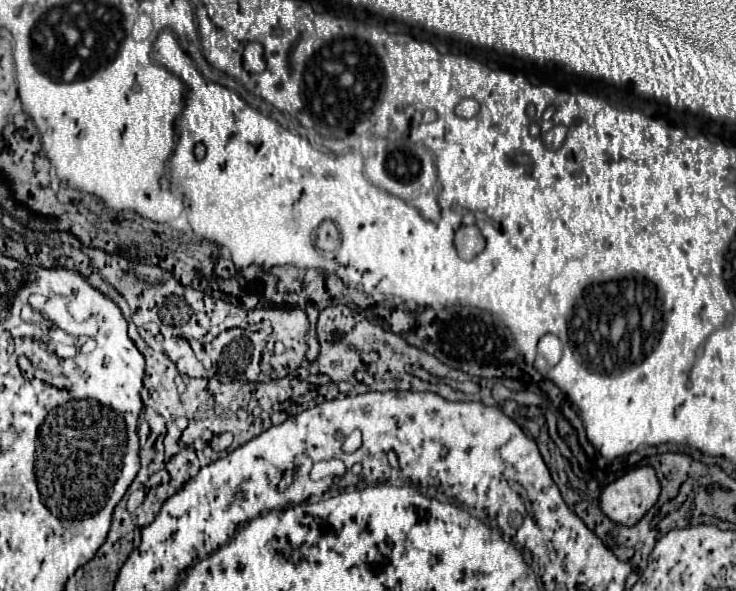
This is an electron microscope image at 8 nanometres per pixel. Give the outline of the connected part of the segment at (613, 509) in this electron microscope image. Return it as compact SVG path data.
M638 467L606 485L600 493L600 509L620 525L634 525L658 501L660 483L652 467Z

